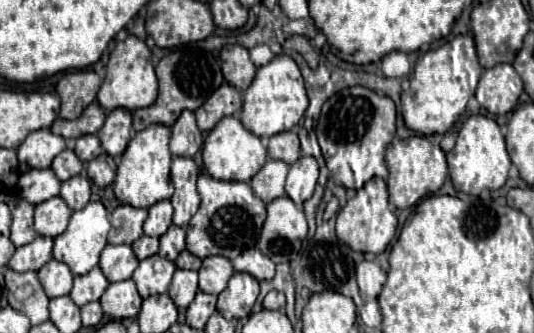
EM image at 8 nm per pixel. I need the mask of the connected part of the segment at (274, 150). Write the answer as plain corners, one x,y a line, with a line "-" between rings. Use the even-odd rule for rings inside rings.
293,131
277,133
267,143
269,159
281,159
287,165
291,165
299,159
299,151
301,151
299,149
299,139
297,139
297,133
293,133

